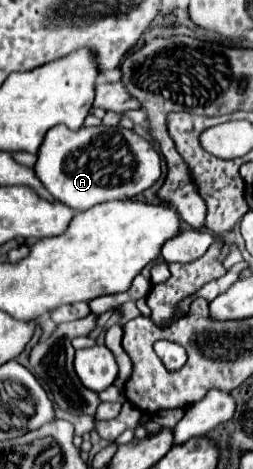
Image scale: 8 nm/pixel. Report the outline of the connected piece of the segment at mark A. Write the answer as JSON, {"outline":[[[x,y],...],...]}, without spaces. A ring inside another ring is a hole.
{"outline":[[[62,125],[52,127],[46,133],[42,147],[38,149],[38,161],[34,165],[34,171],[44,187],[58,201],[66,203],[76,211],[84,211],[112,199],[136,197],[138,193],[150,189],[162,173],[160,155],[152,147],[152,143],[136,135],[132,129],[124,129],[120,125],[80,127],[78,131],[70,131]]]}

